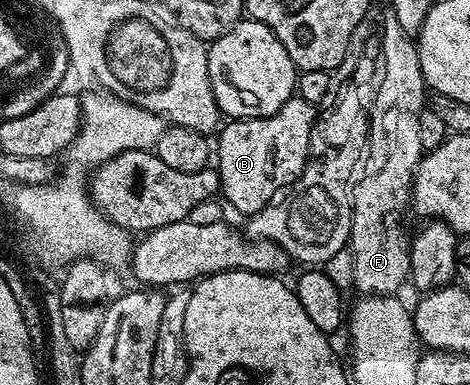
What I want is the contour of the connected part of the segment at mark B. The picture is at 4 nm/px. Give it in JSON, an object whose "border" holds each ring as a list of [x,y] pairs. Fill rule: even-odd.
{"border":[[[295,95],[269,117],[229,120],[228,126],[219,130],[220,138],[214,141],[214,165],[220,174],[223,200],[243,215],[262,211],[273,197],[300,178],[310,160],[312,129],[317,123],[317,106]]]}

